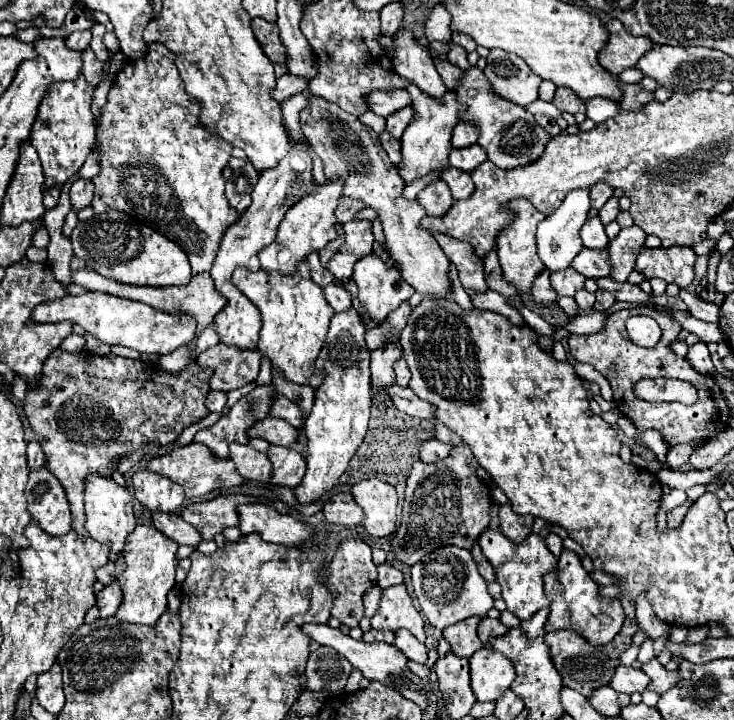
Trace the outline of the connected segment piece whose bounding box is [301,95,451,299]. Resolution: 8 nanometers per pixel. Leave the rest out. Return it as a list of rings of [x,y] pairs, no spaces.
[[[311,95],[309,97],[311,105],[307,109],[301,111],[301,127],[303,133],[311,145],[311,149],[321,157],[323,161],[323,169],[325,169],[325,177],[329,181],[343,181],[343,195],[363,201],[367,207],[375,209],[379,215],[379,221],[383,225],[383,233],[385,233],[385,243],[389,249],[391,259],[397,263],[397,271],[403,277],[403,281],[407,281],[417,293],[421,295],[429,295],[429,297],[449,297],[451,293],[451,277],[449,277],[449,259],[445,257],[445,253],[441,251],[439,243],[435,241],[435,237],[427,231],[423,231],[419,227],[419,221],[425,217],[425,209],[417,203],[417,201],[407,201],[403,199],[403,179],[399,177],[397,169],[391,165],[387,153],[383,153],[383,147],[377,139],[377,133],[373,129],[369,129],[367,125],[363,125],[359,121],[359,117],[345,113],[339,105],[329,103],[321,97]]]

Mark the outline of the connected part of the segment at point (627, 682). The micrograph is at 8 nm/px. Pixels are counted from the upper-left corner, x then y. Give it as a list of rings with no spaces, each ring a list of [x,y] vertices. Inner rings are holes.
[[[619,665],[619,669],[615,669],[615,677],[611,679],[609,685],[619,693],[635,693],[635,691],[641,693],[649,685],[649,677],[641,669]]]

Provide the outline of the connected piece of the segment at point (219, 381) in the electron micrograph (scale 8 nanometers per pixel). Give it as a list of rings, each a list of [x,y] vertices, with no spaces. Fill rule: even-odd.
[[[215,345],[197,359],[201,367],[213,369],[209,387],[217,391],[235,391],[253,383],[259,375],[261,353],[249,349],[235,349],[233,345]]]

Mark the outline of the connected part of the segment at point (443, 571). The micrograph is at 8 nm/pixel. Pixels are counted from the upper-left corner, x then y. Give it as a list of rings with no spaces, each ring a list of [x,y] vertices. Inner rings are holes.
[[[455,545],[439,547],[427,553],[419,565],[411,567],[411,581],[423,615],[437,629],[445,629],[473,615],[485,617],[485,613],[493,607],[493,597],[487,593],[487,581],[479,575],[471,553]]]

